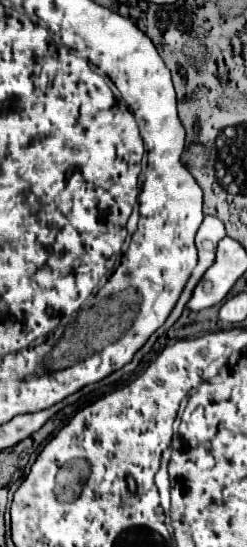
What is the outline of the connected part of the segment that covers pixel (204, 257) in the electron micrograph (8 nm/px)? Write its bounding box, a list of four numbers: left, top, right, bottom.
[165,216,225,326]

